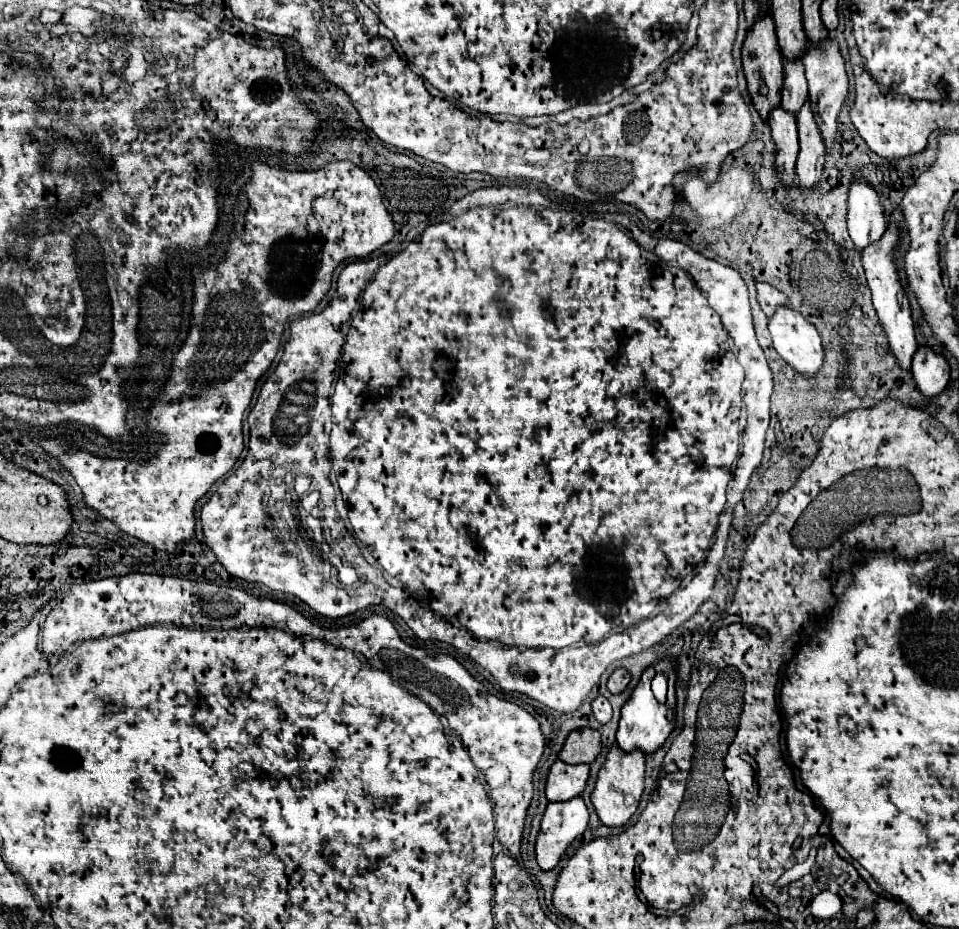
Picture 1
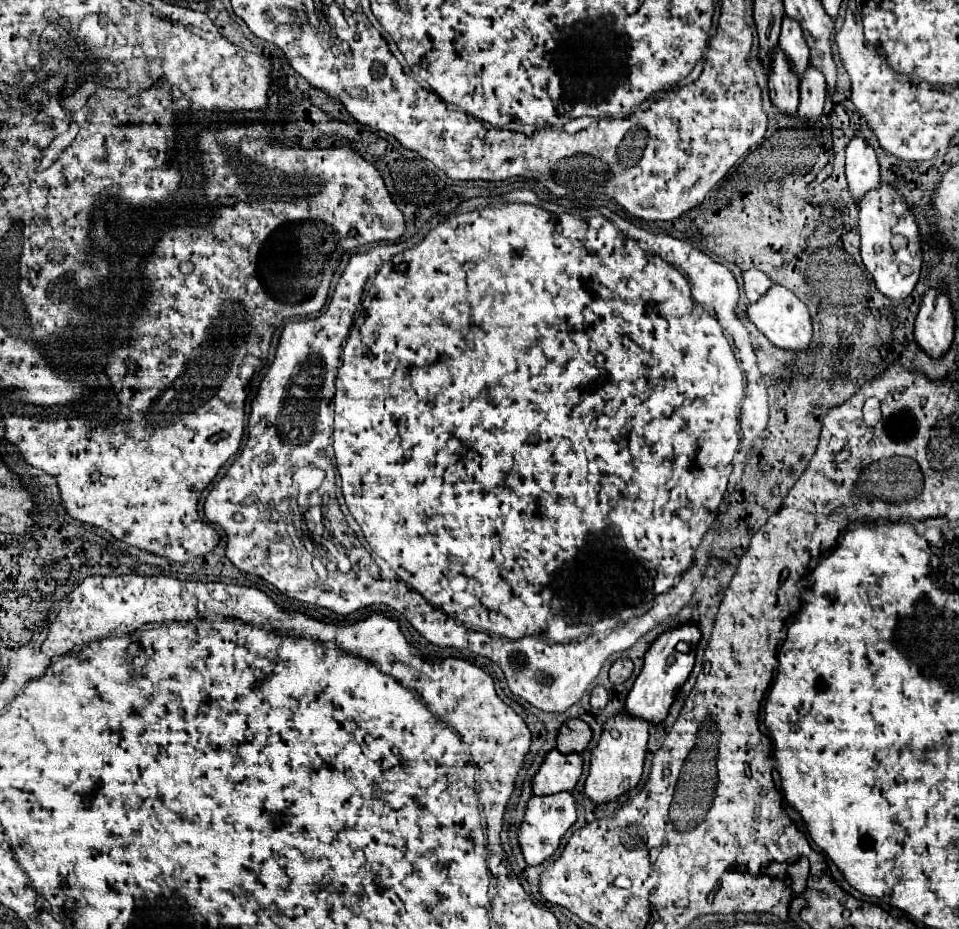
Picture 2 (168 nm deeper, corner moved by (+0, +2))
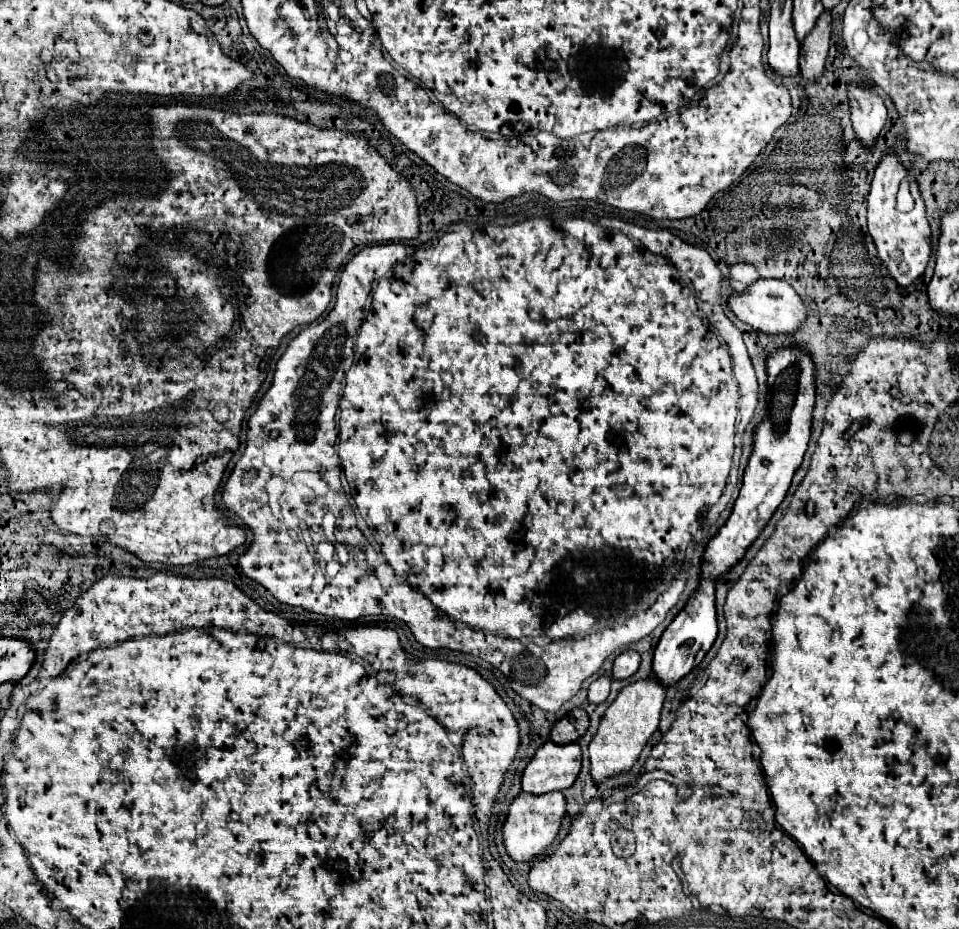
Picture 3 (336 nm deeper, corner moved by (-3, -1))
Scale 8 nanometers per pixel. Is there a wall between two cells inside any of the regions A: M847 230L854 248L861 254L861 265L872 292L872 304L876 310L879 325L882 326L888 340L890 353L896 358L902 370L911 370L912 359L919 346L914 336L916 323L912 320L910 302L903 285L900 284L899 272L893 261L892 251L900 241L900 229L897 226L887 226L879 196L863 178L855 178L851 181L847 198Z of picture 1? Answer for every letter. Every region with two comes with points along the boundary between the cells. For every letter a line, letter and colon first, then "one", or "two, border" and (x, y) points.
A: two, border (887, 226), (880, 238), (869, 244), (860, 253)

